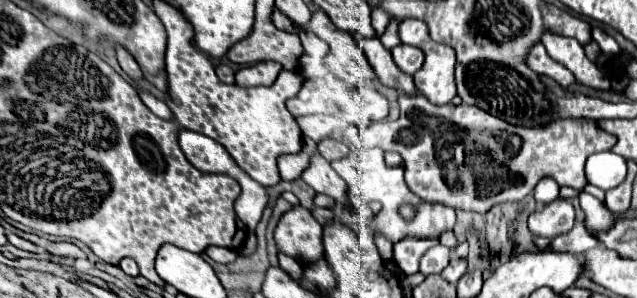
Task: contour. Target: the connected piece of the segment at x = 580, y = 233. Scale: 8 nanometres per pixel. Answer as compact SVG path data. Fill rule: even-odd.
M578 222L568 234L558 236L552 240L554 252L568 252L568 254L584 254L586 250L592 250L598 246L598 240L586 230L584 222Z

